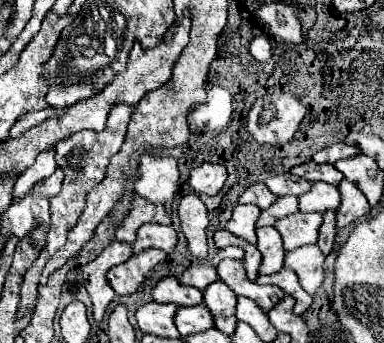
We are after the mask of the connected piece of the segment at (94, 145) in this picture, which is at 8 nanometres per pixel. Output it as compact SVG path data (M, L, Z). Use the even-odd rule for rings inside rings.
M116 103L112 109L110 109L110 115L108 115L108 121L106 121L106 129L102 133L96 133L96 131L78 131L66 139L62 139L58 145L56 145L56 163L58 167L62 167L62 171L66 173L66 179L62 183L62 191L50 199L50 229L46 233L46 245L44 249L40 251L38 259L32 263L32 267L26 271L24 275L24 283L22 283L22 307L20 307L20 315L26 315L30 311L30 307L34 307L36 303L36 295L38 295L38 279L40 279L40 273L46 265L46 261L54 255L54 251L58 251L62 247L62 243L66 243L66 233L70 231L70 227L78 221L78 215L82 213L82 203L86 199L86 191L90 191L90 187L96 187L104 175L106 175L106 165L110 161L110 157L114 153L118 153L118 149L122 147L124 143L124 137L126 137L126 129L128 129L128 121L130 121L130 115L134 111L134 105L128 105L128 103Z

